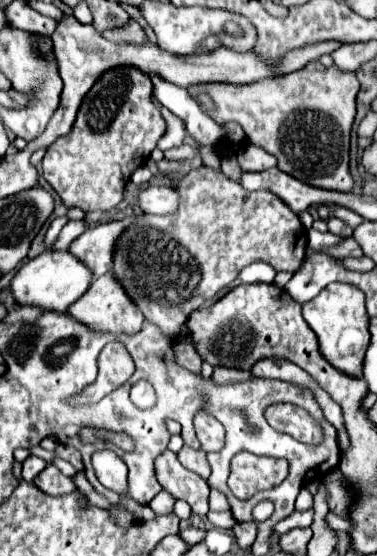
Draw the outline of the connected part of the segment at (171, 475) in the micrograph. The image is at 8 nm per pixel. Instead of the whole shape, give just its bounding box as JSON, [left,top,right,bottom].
[155,450,209,516]

